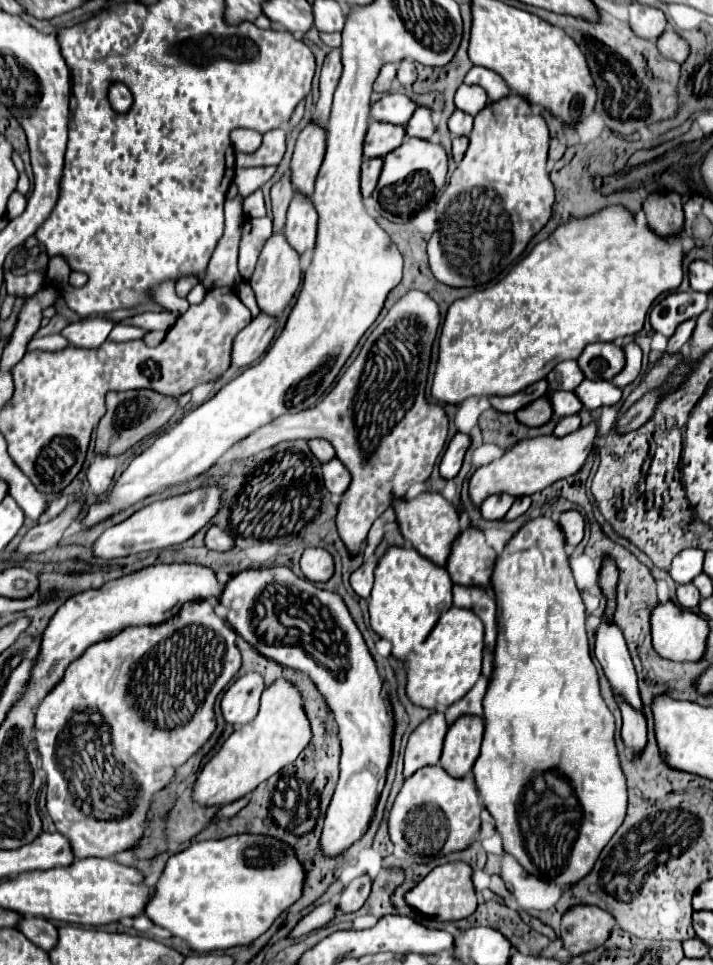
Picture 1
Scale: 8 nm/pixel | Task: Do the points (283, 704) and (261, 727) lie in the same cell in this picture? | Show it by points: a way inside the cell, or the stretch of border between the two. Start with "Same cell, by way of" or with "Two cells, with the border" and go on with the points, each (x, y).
Same cell, by way of (274, 718)

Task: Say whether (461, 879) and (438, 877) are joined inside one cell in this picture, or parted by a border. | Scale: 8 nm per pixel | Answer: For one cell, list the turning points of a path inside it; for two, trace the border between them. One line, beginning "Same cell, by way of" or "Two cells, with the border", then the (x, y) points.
Same cell, by way of (450, 884)

